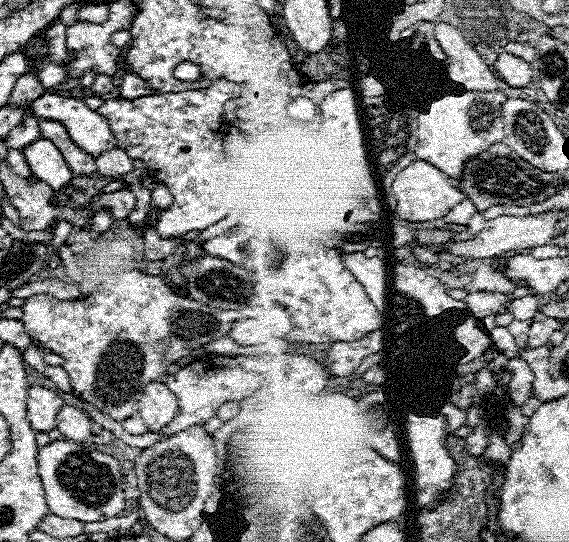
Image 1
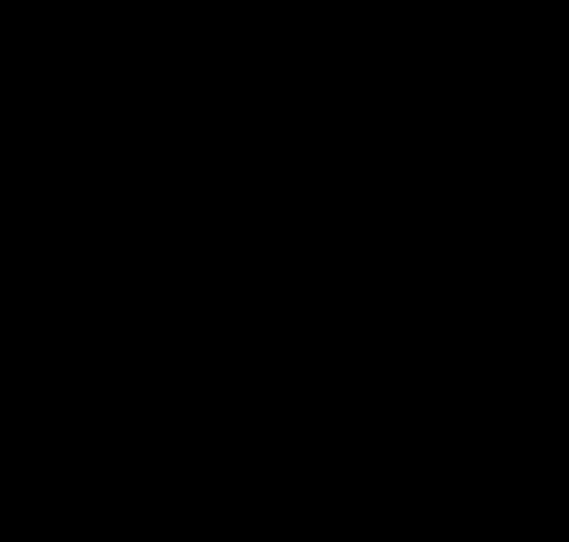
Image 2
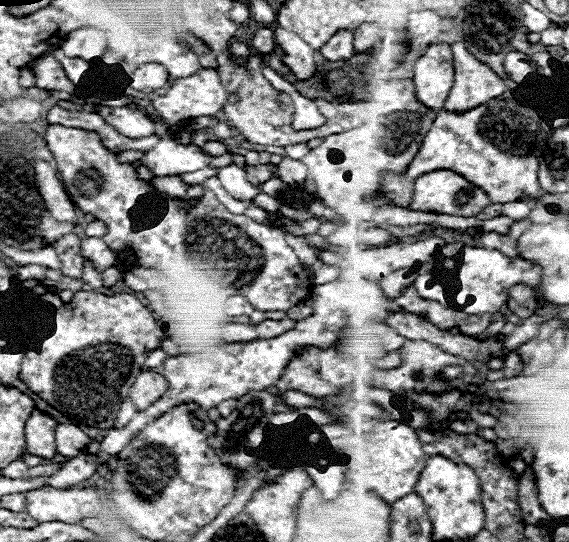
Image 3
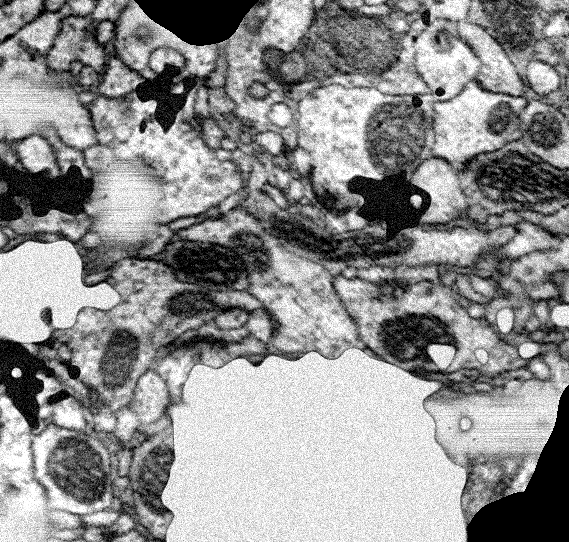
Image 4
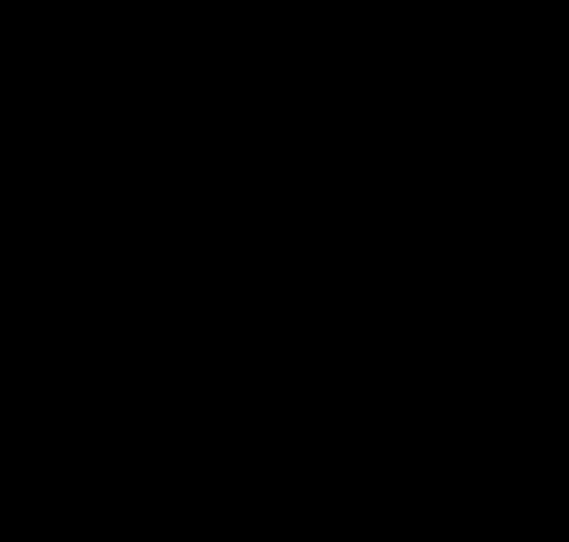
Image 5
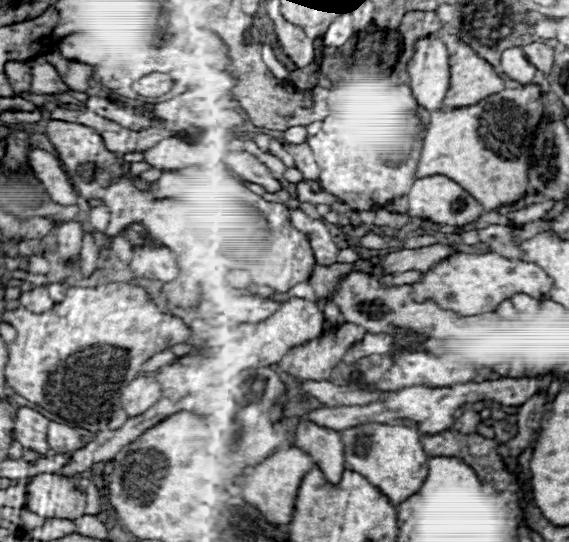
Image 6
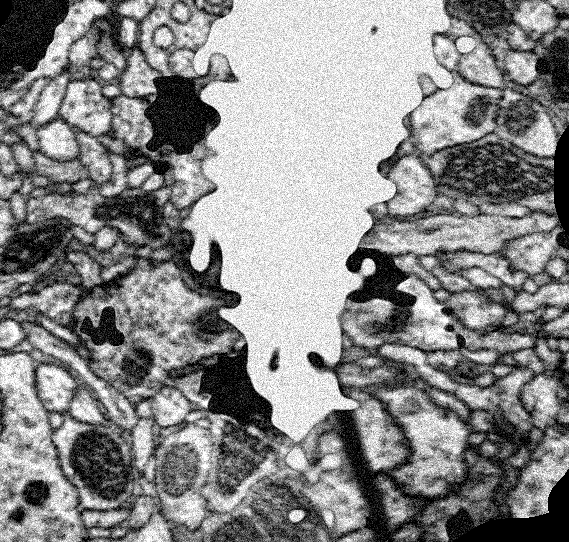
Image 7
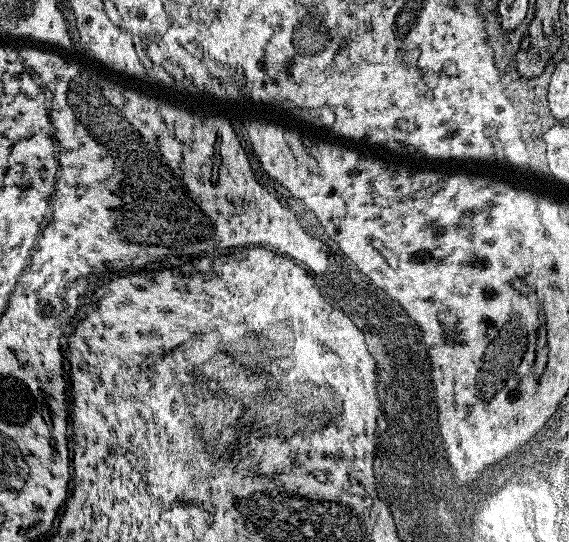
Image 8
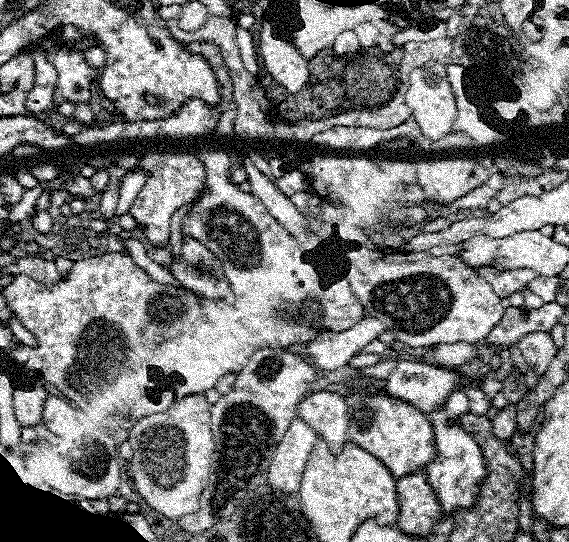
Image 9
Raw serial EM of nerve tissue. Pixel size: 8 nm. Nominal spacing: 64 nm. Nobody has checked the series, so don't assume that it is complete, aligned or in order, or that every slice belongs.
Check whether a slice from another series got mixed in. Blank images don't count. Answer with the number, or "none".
8

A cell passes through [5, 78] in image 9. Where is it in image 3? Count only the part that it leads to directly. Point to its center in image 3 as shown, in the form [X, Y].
[27, 77]

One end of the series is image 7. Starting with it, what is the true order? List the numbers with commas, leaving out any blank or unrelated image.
7, 4, 1, 9, 6, 3

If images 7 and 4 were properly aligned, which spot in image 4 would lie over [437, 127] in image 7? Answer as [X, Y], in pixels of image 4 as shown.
[459, 128]

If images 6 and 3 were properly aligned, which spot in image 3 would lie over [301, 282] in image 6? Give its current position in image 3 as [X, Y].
[302, 304]

